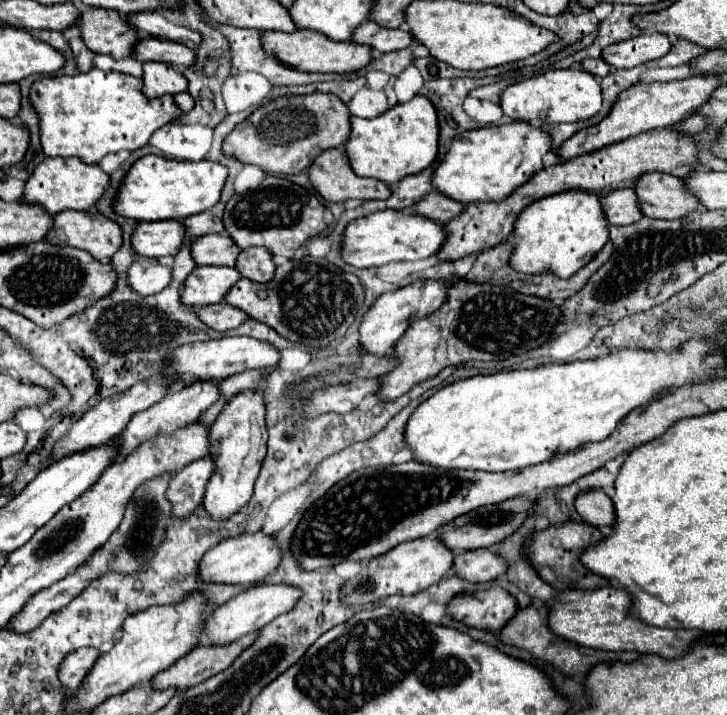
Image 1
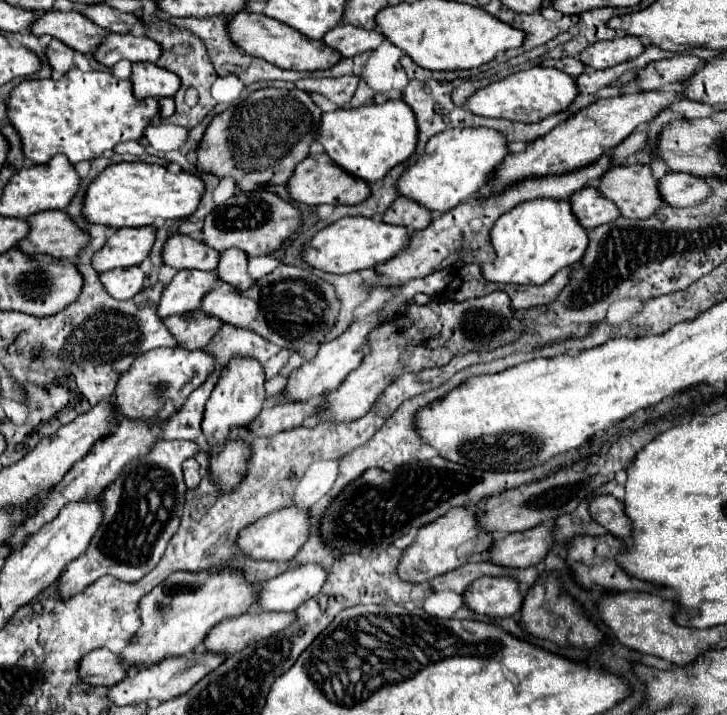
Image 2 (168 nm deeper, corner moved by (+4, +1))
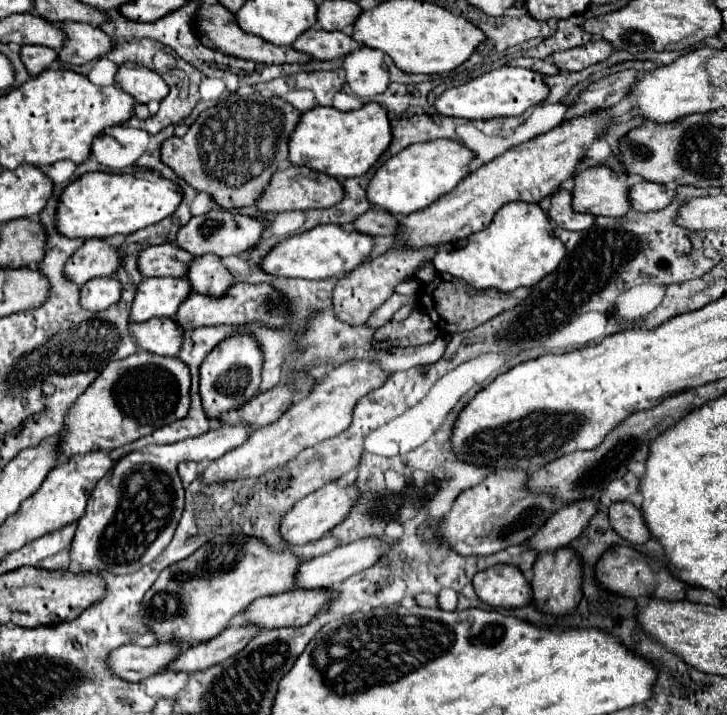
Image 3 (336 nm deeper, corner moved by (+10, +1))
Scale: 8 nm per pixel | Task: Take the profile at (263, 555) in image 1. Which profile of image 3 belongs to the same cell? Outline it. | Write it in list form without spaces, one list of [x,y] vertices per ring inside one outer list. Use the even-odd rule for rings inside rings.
[[[329,482],[323,488],[319,488],[317,492],[305,496],[303,500],[299,500],[281,520],[281,534],[285,540],[289,540],[291,544],[305,544],[311,540],[319,540],[321,536],[325,536],[327,532],[331,532],[337,524],[341,524],[351,508],[357,504],[361,496],[361,490],[355,484],[337,484],[337,482]]]

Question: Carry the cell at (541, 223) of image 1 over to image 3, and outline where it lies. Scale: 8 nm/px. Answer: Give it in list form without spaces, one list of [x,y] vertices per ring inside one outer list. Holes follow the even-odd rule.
[[[511,202],[505,204],[493,218],[493,222],[481,232],[471,234],[455,244],[445,244],[437,248],[433,264],[439,272],[463,278],[477,290],[495,288],[499,292],[511,292],[515,288],[535,286],[543,276],[551,274],[561,258],[565,256],[565,246],[553,234],[553,226],[539,204]]]

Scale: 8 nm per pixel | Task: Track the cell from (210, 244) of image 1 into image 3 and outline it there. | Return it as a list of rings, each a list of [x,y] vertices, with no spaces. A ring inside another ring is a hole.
[[[177,244],[149,246],[139,252],[137,270],[145,278],[149,278],[149,276],[185,278],[191,260],[193,260],[193,256],[189,256],[189,252],[177,248]]]

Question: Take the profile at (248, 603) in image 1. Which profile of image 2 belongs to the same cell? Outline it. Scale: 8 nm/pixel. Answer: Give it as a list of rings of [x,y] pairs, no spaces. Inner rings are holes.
[[[305,564],[287,570],[261,584],[257,592],[257,610],[261,612],[293,612],[305,600],[313,598],[327,574],[317,564]]]

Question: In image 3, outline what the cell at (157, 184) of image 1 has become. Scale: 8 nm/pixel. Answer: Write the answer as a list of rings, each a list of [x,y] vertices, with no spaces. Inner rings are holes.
[[[151,170],[135,174],[89,172],[71,182],[59,196],[55,228],[67,238],[109,238],[115,234],[133,234],[175,212],[181,202],[181,190],[175,182],[161,178]]]

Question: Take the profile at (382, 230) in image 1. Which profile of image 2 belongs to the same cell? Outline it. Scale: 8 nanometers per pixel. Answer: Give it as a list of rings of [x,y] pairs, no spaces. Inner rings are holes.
[[[341,218],[333,222],[331,226],[319,230],[305,246],[303,258],[307,264],[333,274],[349,274],[365,268],[375,268],[377,264],[383,264],[403,252],[403,248],[409,244],[411,230],[397,224],[387,224],[383,220],[375,218]]]

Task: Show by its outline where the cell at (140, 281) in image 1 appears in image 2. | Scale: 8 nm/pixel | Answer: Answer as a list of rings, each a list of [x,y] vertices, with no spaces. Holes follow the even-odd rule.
[[[131,266],[131,268],[115,268],[109,272],[101,274],[101,282],[107,288],[107,292],[117,298],[117,300],[127,300],[135,294],[139,294],[143,290],[143,280],[145,280],[145,272],[139,266]]]

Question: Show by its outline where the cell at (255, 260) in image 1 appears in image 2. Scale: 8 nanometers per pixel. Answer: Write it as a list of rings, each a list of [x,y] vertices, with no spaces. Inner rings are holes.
[[[229,248],[221,254],[217,272],[223,282],[233,284],[239,292],[247,292],[255,284],[255,280],[247,272],[249,256],[245,252],[239,252],[239,248]]]

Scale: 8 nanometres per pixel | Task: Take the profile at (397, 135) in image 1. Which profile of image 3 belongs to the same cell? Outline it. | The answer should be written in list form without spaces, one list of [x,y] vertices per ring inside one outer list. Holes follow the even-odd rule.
[[[377,102],[363,104],[359,110],[341,112],[337,108],[315,106],[301,114],[293,136],[289,136],[289,162],[307,166],[333,178],[363,176],[391,144],[391,126],[385,108]]]

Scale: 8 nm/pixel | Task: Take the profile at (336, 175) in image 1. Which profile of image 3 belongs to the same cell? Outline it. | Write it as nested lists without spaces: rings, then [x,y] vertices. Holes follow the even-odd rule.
[[[289,166],[285,170],[279,170],[271,176],[269,184],[265,186],[265,192],[257,198],[257,208],[263,214],[269,212],[289,212],[289,210],[311,210],[311,208],[329,208],[341,200],[343,188],[341,184],[325,174],[313,172],[309,168]]]

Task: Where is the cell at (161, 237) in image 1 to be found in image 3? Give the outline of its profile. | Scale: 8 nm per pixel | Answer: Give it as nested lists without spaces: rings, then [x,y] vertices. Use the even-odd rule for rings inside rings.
[[[87,240],[65,264],[65,278],[83,286],[87,280],[113,276],[121,266],[117,248],[109,246],[105,240]]]

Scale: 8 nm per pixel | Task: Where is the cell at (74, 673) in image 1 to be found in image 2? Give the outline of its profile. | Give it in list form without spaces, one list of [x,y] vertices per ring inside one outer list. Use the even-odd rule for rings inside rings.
[[[97,648],[79,662],[79,678],[91,686],[117,684],[125,678],[127,670],[127,664],[123,664],[119,656],[107,648]]]

